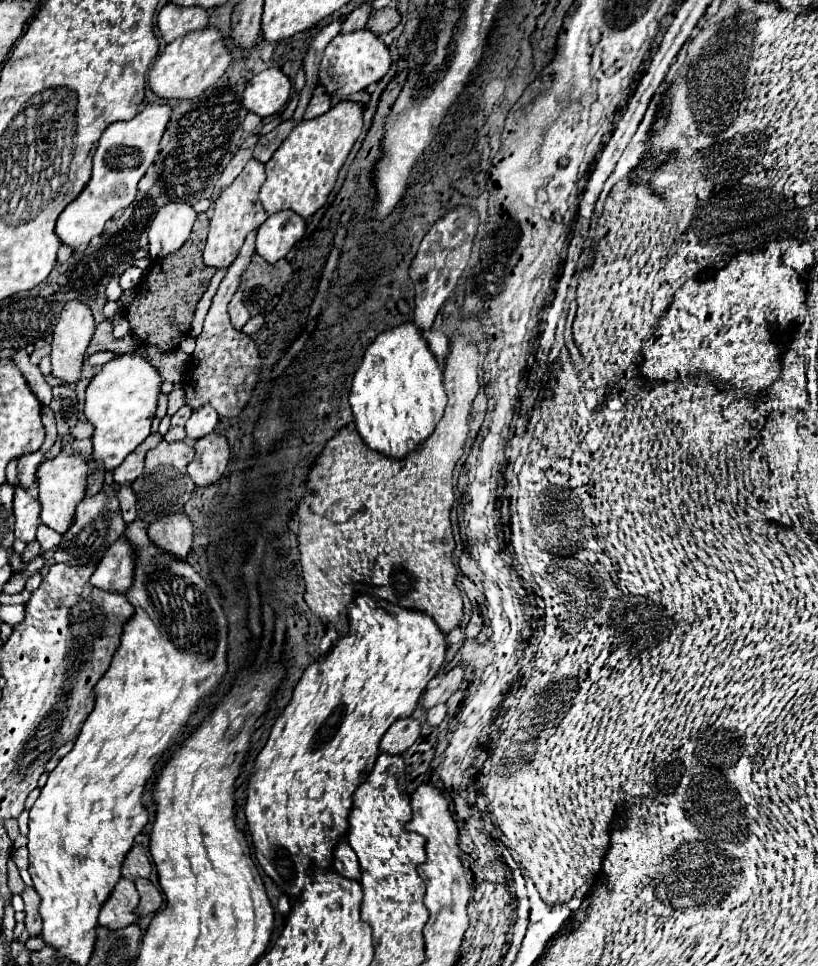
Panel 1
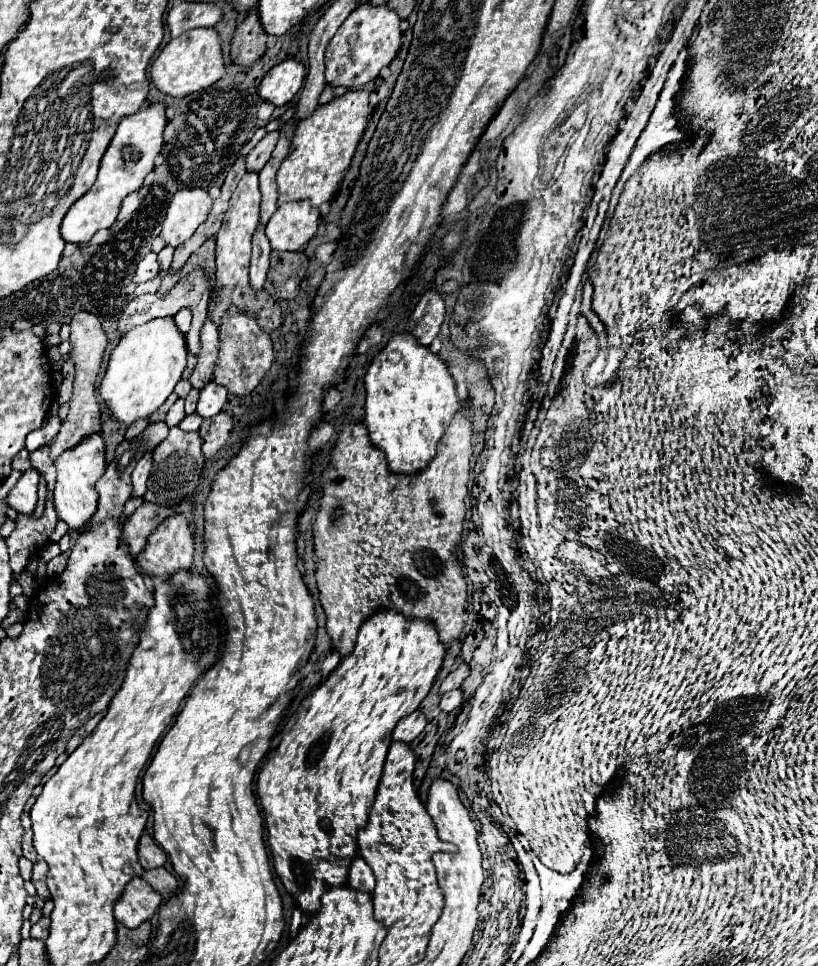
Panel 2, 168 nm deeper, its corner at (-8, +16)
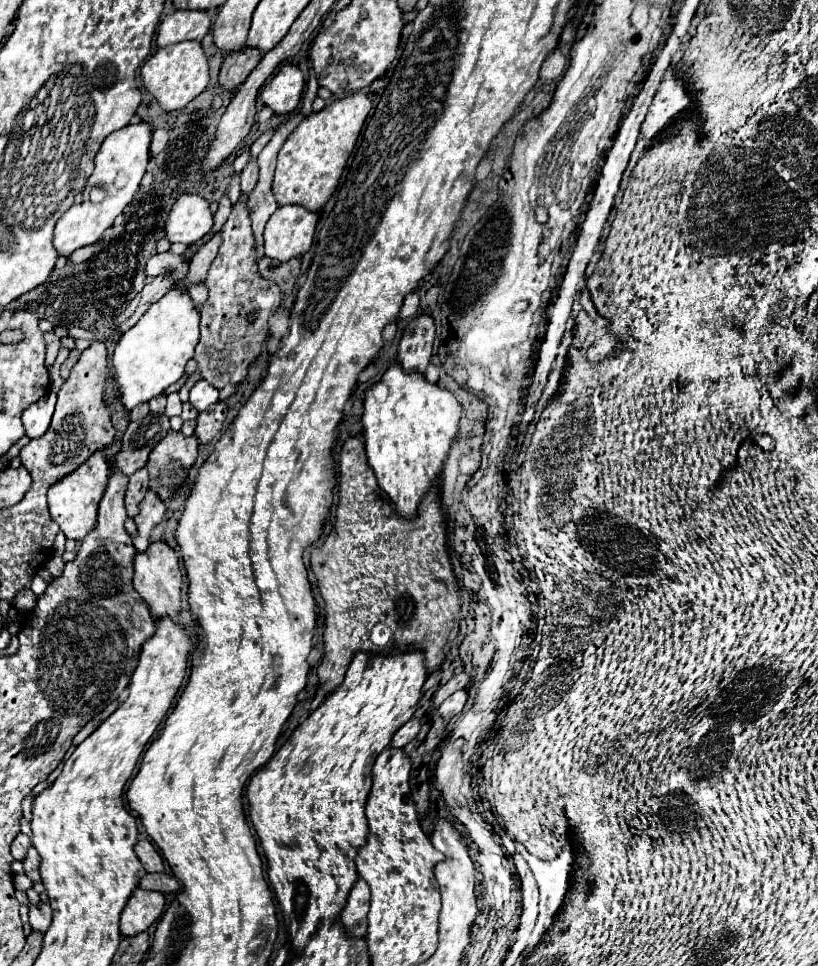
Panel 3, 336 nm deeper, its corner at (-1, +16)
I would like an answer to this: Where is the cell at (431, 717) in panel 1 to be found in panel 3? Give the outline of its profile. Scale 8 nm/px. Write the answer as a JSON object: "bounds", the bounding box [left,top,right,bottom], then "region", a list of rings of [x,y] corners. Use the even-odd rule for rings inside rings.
{"bounds":[438,690,468,720],"region":[[[458,690],[458,692],[454,692],[454,694],[452,694],[450,698],[446,698],[446,700],[442,702],[442,706],[438,708],[440,716],[446,718],[446,720],[450,720],[452,716],[460,714],[462,708],[464,708],[464,704],[466,704],[466,700],[468,700],[468,692],[466,692],[466,690]]]}

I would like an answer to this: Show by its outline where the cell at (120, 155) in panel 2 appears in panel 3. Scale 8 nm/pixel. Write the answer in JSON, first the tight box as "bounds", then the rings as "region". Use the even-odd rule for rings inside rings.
{"bounds":[54,122,150,258],"region":[[[138,122],[116,130],[102,142],[96,154],[96,168],[88,178],[86,188],[82,190],[82,200],[76,202],[56,224],[54,248],[60,256],[68,258],[74,250],[98,242],[102,234],[112,226],[114,218],[122,214],[122,210],[132,202],[150,160],[150,138],[150,126],[146,122]]]}

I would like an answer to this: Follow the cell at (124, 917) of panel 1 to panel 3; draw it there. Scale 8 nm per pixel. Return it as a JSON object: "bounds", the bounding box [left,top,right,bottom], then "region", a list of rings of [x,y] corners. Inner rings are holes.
{"bounds":[120,888,164,936],"region":[[[138,888],[136,894],[128,900],[126,908],[122,910],[120,918],[120,932],[122,936],[136,936],[154,924],[164,912],[164,894],[148,892]]]}

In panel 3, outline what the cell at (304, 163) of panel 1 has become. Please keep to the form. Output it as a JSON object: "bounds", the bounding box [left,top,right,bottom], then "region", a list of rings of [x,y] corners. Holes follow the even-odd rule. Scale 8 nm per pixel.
{"bounds":[274,92,372,212],"region":[[[354,92],[342,100],[334,100],[322,112],[312,112],[304,118],[288,136],[278,152],[278,164],[274,174],[274,196],[280,206],[300,204],[312,212],[318,212],[330,196],[336,192],[346,162],[356,146],[362,126],[372,110],[372,102],[364,92]]]}

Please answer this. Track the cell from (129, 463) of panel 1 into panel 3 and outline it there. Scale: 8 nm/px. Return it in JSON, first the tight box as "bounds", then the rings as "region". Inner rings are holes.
{"bounds":[126,468,148,518],"region":[[[140,468],[138,472],[134,472],[130,476],[130,484],[126,490],[126,510],[128,510],[130,518],[134,518],[138,514],[138,504],[142,502],[146,490],[148,490],[148,472],[146,472],[146,468]]]}

